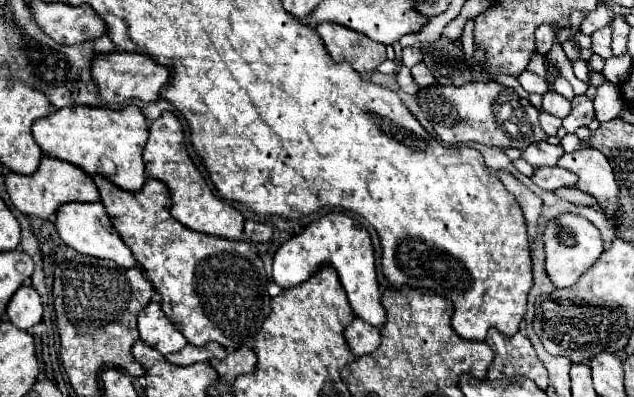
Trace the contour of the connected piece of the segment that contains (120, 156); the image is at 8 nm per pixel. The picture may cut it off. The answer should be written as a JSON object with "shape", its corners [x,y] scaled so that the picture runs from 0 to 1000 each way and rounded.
{"shape":[[[216,264],[194,275],[106,270],[52,310],[52,350],[68,390],[121,416],[137,441],[156,436],[200,481],[219,481],[229,461],[226,370],[235,340],[232,305]]]}

